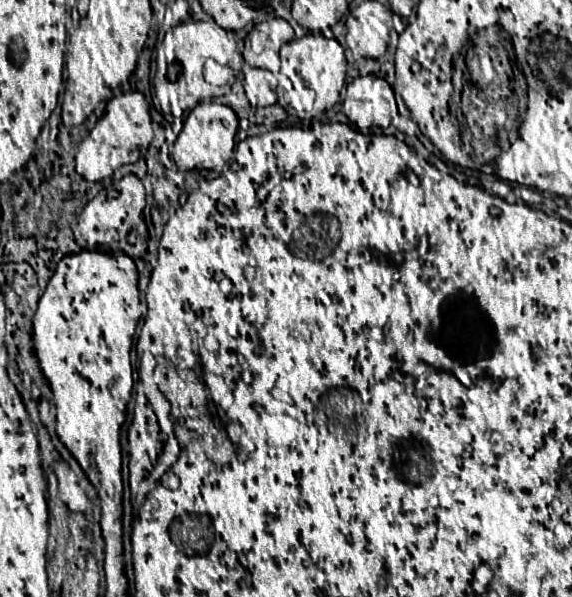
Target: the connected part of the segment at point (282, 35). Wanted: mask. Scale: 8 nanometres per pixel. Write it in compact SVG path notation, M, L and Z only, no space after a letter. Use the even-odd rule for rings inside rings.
M273 17L263 23L257 23L245 39L243 59L249 67L279 73L279 47L293 39L295 33L285 19Z

